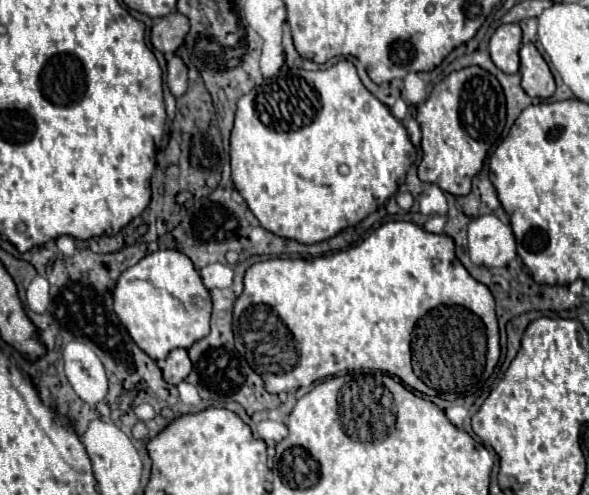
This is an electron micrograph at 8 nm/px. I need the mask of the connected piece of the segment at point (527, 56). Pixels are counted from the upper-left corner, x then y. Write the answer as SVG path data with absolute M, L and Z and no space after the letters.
M525 43L521 47L521 79L523 89L529 97L549 99L555 93L555 79L545 63L543 55L537 51L533 43Z

